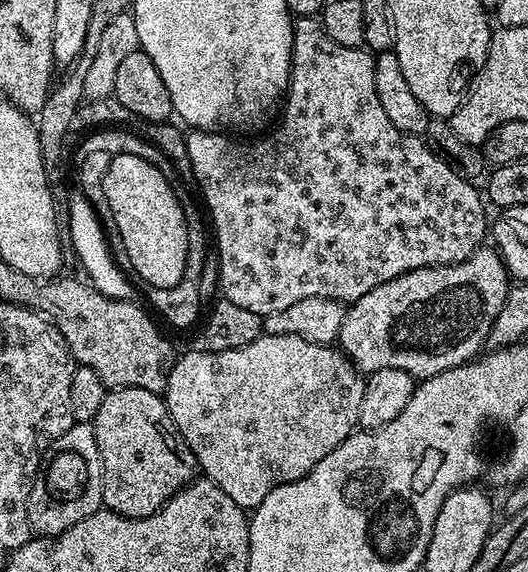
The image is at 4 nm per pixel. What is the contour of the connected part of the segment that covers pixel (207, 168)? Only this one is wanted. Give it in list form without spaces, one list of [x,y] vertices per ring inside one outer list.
[[[300,17],[292,24],[292,77],[288,81],[288,90],[286,98],[282,103],[282,112],[284,116],[280,119],[280,124],[272,131],[269,139],[256,139],[253,143],[239,143],[239,138],[229,137],[224,133],[215,131],[198,131],[189,130],[186,135],[186,149],[190,153],[190,165],[192,166],[192,179],[194,183],[200,186],[200,195],[204,198],[203,206],[208,206],[207,214],[210,216],[210,227],[216,230],[216,243],[214,239],[214,247],[220,250],[220,287],[223,298],[234,301],[234,305],[242,305],[242,309],[250,309],[250,313],[258,313],[261,317],[270,314],[276,314],[279,310],[287,309],[290,305],[297,304],[306,298],[320,297],[339,300],[344,305],[351,305],[360,299],[366,293],[370,293],[370,289],[374,289],[378,285],[382,285],[386,281],[394,281],[399,275],[405,275],[407,271],[414,269],[422,269],[423,267],[439,267],[442,263],[460,263],[464,259],[469,259],[476,252],[477,247],[481,246],[486,239],[486,219],[484,223],[484,207],[485,200],[476,192],[477,184],[475,182],[458,177],[458,173],[454,173],[454,169],[450,169],[450,165],[446,165],[446,161],[438,158],[423,138],[418,135],[407,135],[398,129],[394,129],[394,125],[390,125],[390,117],[386,117],[385,111],[382,110],[382,104],[378,101],[378,89],[374,89],[374,69],[376,68],[376,60],[367,50],[358,47],[347,47],[346,45],[338,45],[338,41],[334,41],[334,37],[330,37],[326,33],[323,23],[316,17]]]

